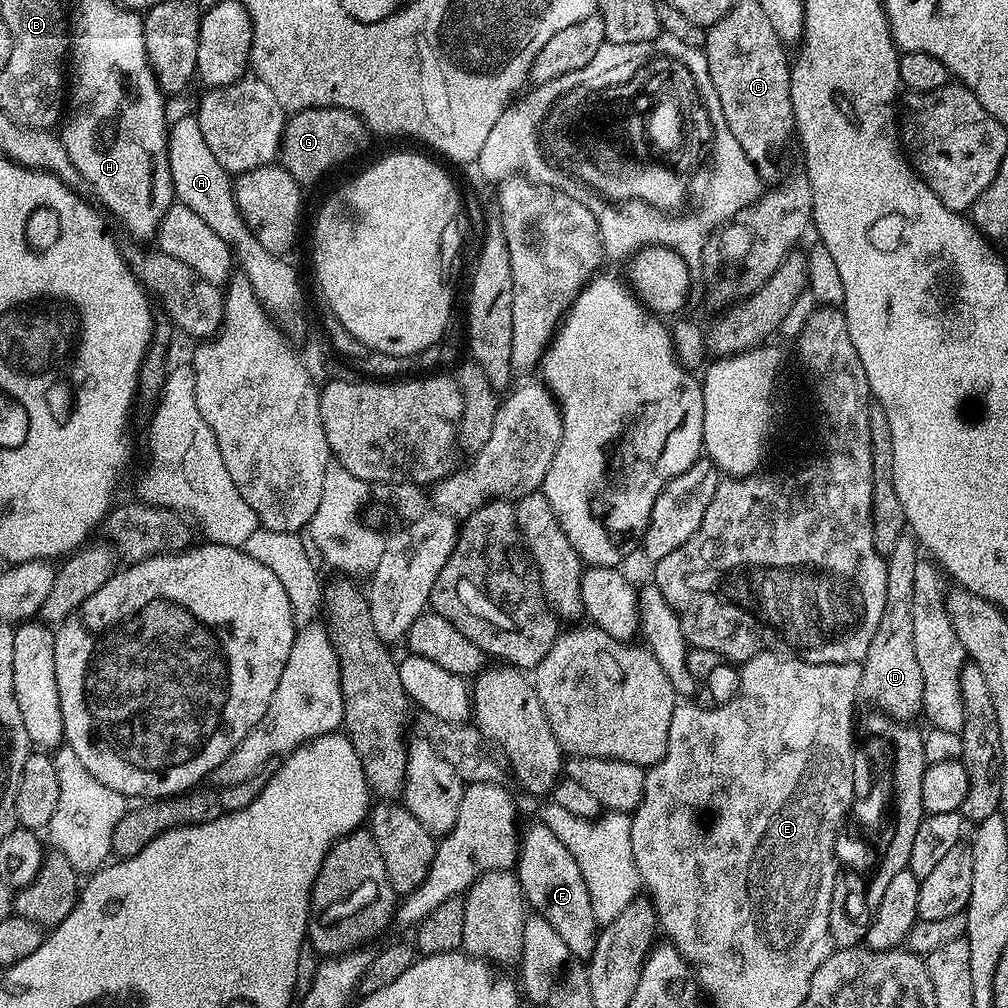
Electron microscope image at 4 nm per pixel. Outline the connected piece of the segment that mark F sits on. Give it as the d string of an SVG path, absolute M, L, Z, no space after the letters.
M533 822L528 829L523 829L520 857L516 860L514 871L520 879L527 907L544 916L550 926L556 928L573 957L591 956L598 935L597 909L590 902L586 878L582 878L582 870L578 870L574 854L558 842L558 837L545 824Z

